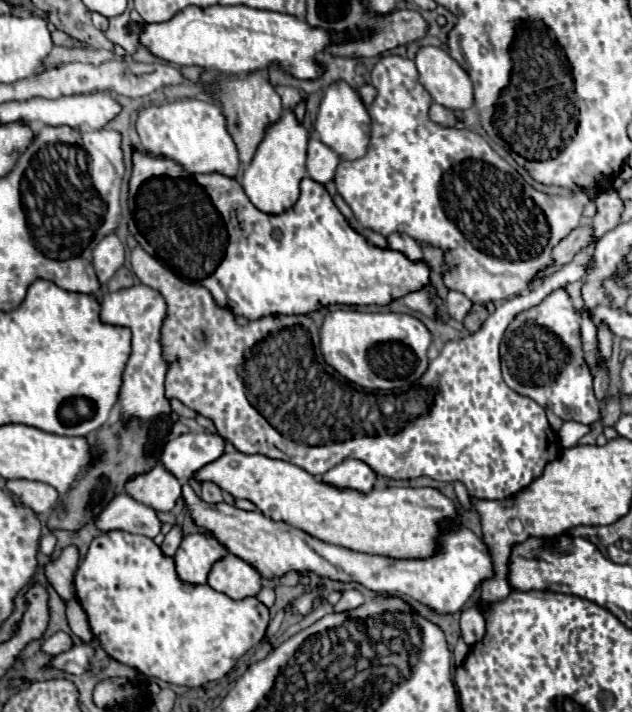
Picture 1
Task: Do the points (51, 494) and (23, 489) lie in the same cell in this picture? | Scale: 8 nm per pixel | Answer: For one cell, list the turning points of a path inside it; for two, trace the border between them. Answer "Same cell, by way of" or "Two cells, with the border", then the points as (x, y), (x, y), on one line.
Same cell, by way of (37, 491)

